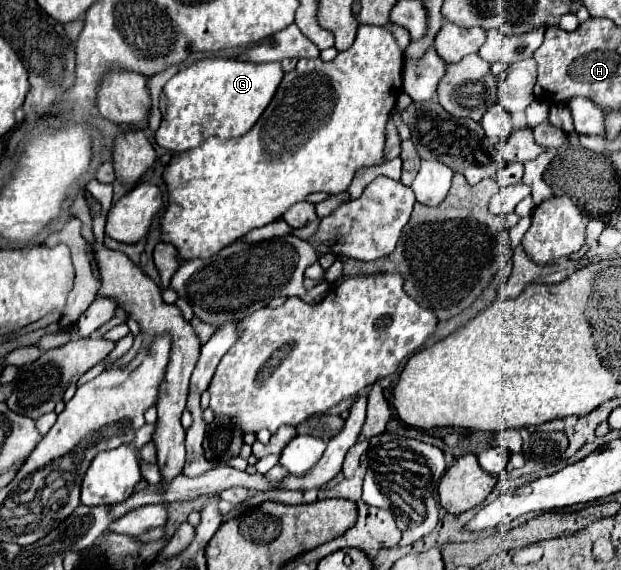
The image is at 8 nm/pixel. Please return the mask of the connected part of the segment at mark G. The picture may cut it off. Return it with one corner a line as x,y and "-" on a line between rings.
204,58
172,76
160,94
162,124
156,132
158,146
170,152
186,152
208,136
244,136
270,104
284,70
280,62
248,62
236,58

